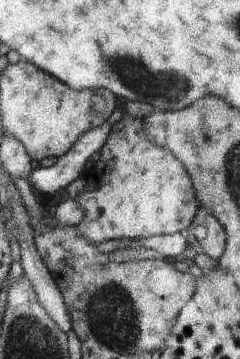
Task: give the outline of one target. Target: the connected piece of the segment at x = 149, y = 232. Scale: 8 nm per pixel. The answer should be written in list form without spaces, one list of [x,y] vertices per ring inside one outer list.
[[[126,112],[121,119],[111,125],[111,134],[105,142],[105,146],[100,148],[101,157],[94,162],[93,168],[87,174],[82,173],[85,180],[85,190],[74,198],[75,202],[83,210],[83,220],[79,222],[77,228],[81,234],[92,244],[97,245],[109,240],[121,240],[121,238],[147,238],[147,236],[172,235],[186,233],[191,221],[197,212],[197,200],[193,196],[193,184],[189,180],[189,174],[185,166],[173,158],[169,150],[157,148],[145,140],[143,132],[143,120],[133,118]]]

